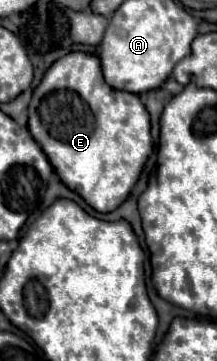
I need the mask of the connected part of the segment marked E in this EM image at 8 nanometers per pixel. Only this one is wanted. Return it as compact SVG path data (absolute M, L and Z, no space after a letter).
M70 52L58 58L34 88L28 106L28 130L52 162L60 180L80 194L96 212L112 212L118 208L134 188L148 156L152 154L150 116L136 94L110 88L104 82L100 60L86 52Z

